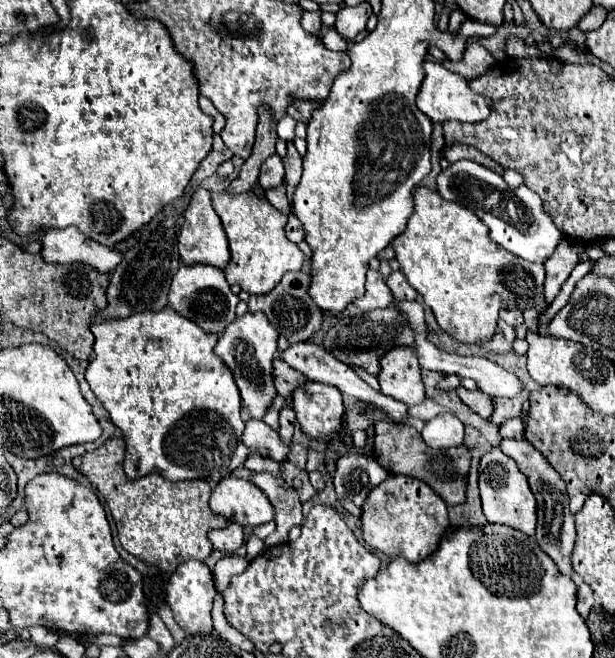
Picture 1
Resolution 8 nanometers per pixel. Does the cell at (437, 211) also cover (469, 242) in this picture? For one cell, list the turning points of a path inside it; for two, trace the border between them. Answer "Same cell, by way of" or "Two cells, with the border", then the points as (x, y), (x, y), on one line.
Same cell, by way of (446, 237)

